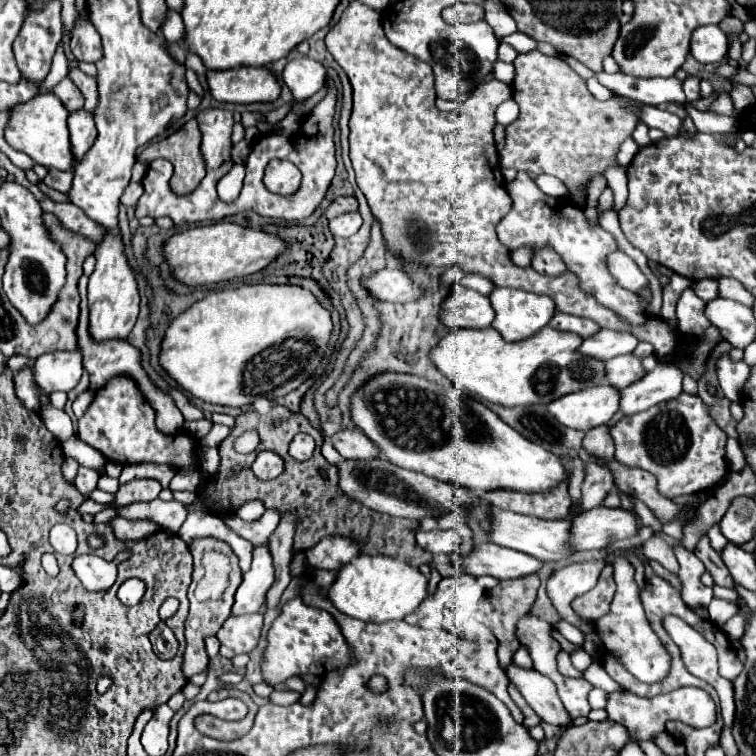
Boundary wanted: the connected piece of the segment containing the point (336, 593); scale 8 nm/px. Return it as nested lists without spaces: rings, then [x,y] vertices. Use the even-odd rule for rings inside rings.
[[[363,554],[339,570],[335,584],[329,588],[329,598],[343,614],[381,624],[405,620],[405,616],[413,614],[427,598],[427,584],[427,578],[417,568],[411,568],[399,558]]]

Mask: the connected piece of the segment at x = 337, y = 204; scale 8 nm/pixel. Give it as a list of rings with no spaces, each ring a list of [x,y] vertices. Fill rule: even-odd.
[[[339,196],[339,198],[335,198],[335,200],[331,202],[331,206],[327,208],[325,214],[327,214],[327,218],[331,220],[331,218],[343,214],[343,212],[351,212],[351,210],[357,210],[357,208],[359,208],[357,198],[353,198],[353,196]]]

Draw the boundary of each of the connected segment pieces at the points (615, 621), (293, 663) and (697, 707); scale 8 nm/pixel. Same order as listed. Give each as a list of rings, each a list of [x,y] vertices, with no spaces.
[[[615,558],[613,570],[615,570],[617,592],[611,602],[611,612],[597,620],[597,634],[601,636],[605,650],[615,660],[619,660],[625,666],[625,670],[631,672],[639,682],[649,682],[649,684],[659,682],[663,680],[663,676],[667,676],[669,654],[645,618],[645,612],[637,594],[637,584],[633,580],[635,568],[629,564],[629,560]]]
[[[293,598],[283,604],[279,616],[273,620],[267,632],[267,648],[261,658],[263,680],[269,684],[281,684],[289,676],[313,674],[325,676],[337,668],[347,668],[355,664],[351,644],[339,630],[339,624],[327,610],[307,606],[301,598]]]
[[[691,686],[661,694],[655,698],[639,698],[629,690],[611,692],[607,698],[605,710],[609,714],[609,720],[627,726],[627,730],[631,730],[631,736],[635,740],[649,740],[651,736],[663,732],[667,720],[679,720],[679,722],[689,724],[689,726],[711,726],[717,720],[715,702],[711,700],[711,696],[705,694],[705,690],[691,688]]]

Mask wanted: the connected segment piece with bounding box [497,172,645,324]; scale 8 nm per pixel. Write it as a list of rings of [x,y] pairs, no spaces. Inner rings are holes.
[[[519,172],[513,182],[507,184],[507,192],[513,200],[511,212],[499,222],[497,234],[499,240],[509,248],[515,250],[519,246],[533,246],[535,250],[543,246],[551,246],[567,264],[571,272],[575,272],[581,280],[581,286],[587,294],[595,296],[599,304],[609,306],[617,314],[621,314],[625,320],[639,324],[645,318],[643,308],[639,306],[639,300],[633,292],[621,288],[609,274],[605,266],[605,256],[613,250],[617,250],[615,240],[611,234],[607,234],[601,226],[591,228],[587,224],[587,218],[581,208],[577,208],[569,198],[551,198],[543,194],[537,184],[531,180],[527,172]]]

